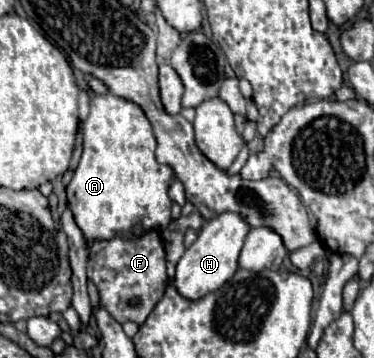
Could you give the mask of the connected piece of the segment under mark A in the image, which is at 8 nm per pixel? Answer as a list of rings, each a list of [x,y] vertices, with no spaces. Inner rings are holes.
[[[113,93],[93,95],[91,111],[83,125],[83,155],[67,185],[69,209],[87,241],[113,239],[115,233],[143,223],[145,231],[163,231],[171,223],[167,189],[173,171],[155,159],[157,141],[143,109]]]

